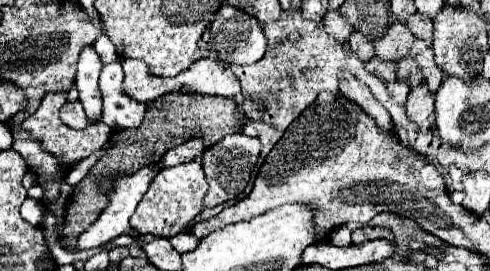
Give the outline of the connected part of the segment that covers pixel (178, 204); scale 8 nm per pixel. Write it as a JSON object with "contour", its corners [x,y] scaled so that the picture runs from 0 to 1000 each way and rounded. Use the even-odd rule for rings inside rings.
{"contour":[[[390,594],[390,601],[369,601],[357,616],[341,616],[320,638],[312,661],[304,705],[280,756],[267,830],[288,860],[288,867],[316,867],[316,875],[337,875],[349,882],[365,860],[386,852],[402,815],[402,793],[418,771],[414,727],[427,705],[427,675],[414,638],[410,594]]]}

